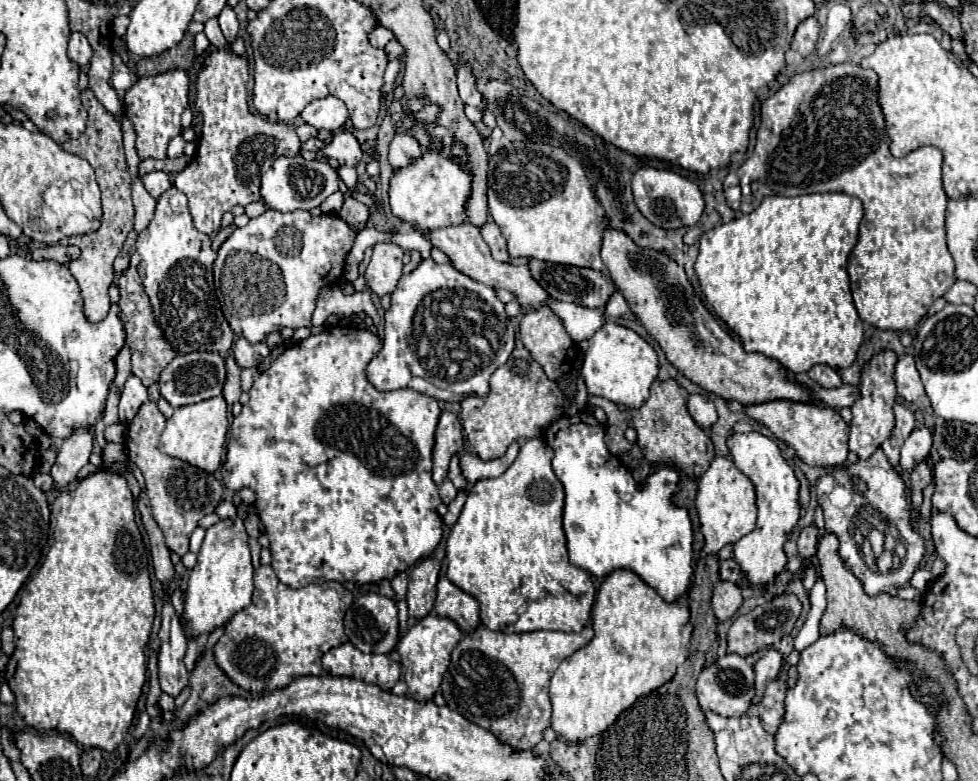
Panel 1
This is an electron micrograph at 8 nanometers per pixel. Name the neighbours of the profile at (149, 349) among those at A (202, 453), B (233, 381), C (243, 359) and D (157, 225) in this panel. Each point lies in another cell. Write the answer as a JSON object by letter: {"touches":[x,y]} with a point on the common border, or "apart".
{"A":"apart","B":"apart","C":"apart","D":{"touches":[153,309]}}

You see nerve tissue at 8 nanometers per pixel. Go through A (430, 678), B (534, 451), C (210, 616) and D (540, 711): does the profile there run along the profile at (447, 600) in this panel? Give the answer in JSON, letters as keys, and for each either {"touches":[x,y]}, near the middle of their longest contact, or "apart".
{"A":{"touches":[450,618]},"B":{"touches":[464,592]},"C":"apart","D":{"touches":[472,630]}}

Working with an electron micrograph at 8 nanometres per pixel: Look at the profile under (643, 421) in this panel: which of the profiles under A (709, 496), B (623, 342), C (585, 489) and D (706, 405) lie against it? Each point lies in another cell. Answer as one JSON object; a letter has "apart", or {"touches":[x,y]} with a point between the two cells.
{"A":{"touches":[707,467]},"B":{"touches":[647,397]},"C":{"touches":[668,465]},"D":{"touches":[691,415]}}

